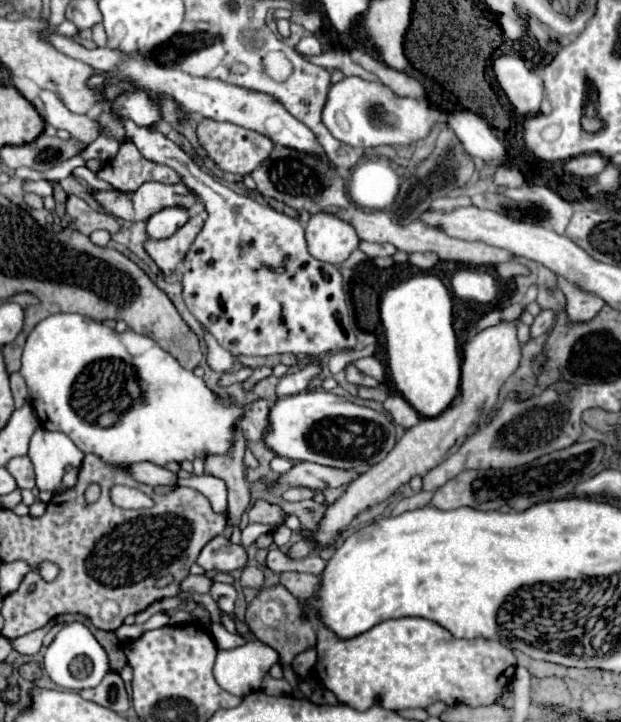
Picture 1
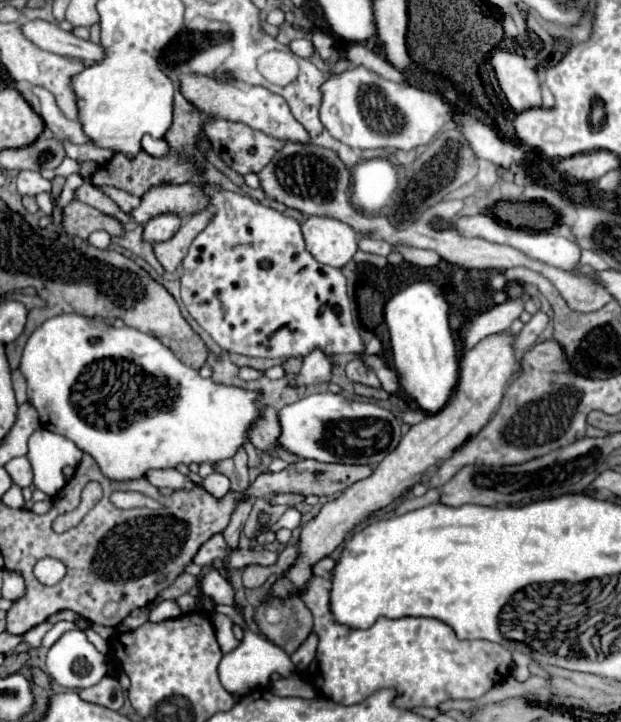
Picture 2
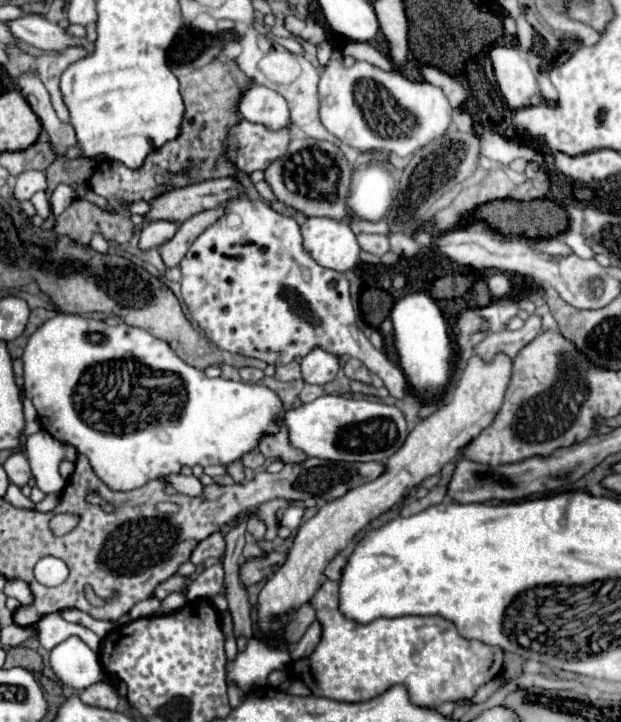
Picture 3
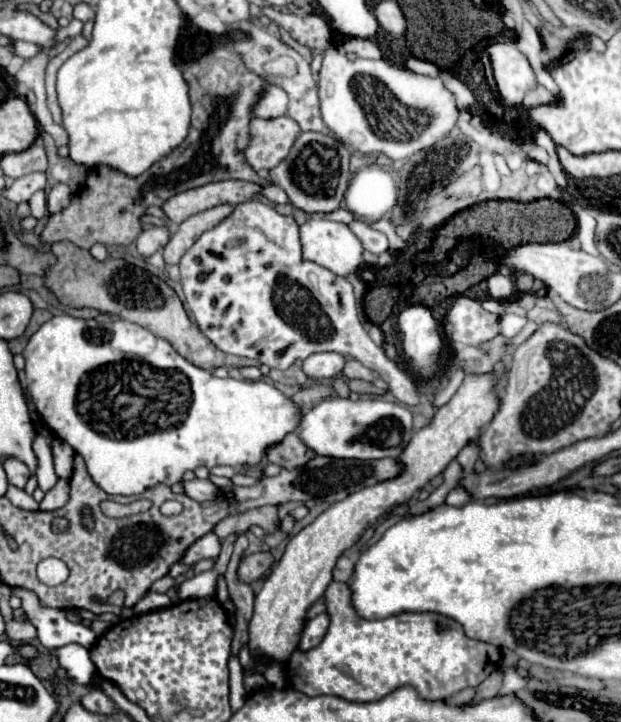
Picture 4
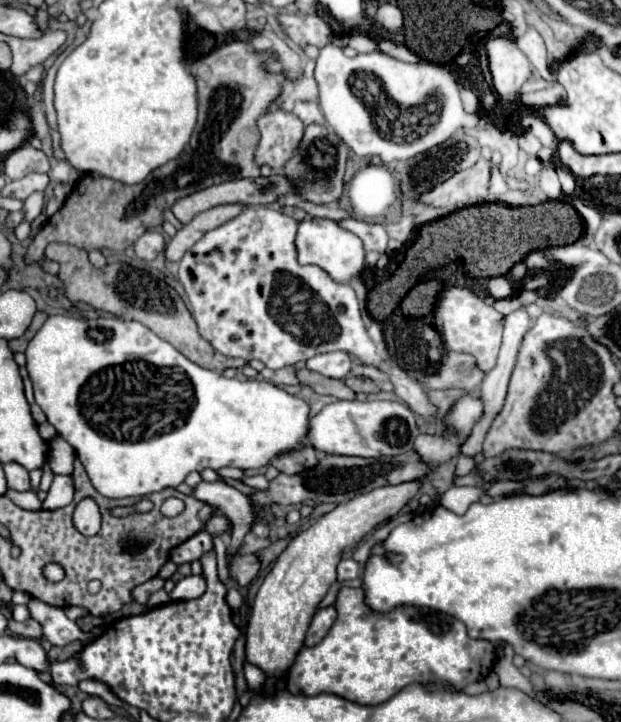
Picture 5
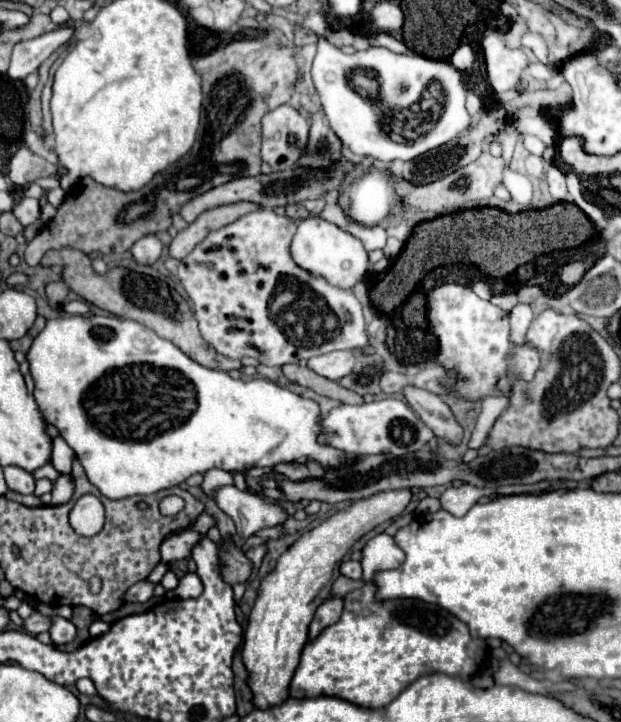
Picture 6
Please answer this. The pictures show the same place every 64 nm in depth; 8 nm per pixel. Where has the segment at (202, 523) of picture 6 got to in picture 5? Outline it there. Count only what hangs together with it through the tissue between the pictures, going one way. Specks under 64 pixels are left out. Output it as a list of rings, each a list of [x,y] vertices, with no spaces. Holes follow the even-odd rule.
[[[222,514],[212,516],[212,518],[208,520],[208,524],[206,524],[206,530],[208,530],[210,534],[216,534],[216,536],[224,536],[230,528],[232,528],[232,522],[230,522],[226,516],[222,516]]]

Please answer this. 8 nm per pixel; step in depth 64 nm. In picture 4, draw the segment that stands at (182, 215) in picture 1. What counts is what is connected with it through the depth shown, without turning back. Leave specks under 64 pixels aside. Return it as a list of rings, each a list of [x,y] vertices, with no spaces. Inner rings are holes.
[[[152,226],[138,236],[138,240],[136,240],[138,254],[140,256],[152,256],[154,252],[162,250],[168,240],[170,240],[170,228],[168,226]]]

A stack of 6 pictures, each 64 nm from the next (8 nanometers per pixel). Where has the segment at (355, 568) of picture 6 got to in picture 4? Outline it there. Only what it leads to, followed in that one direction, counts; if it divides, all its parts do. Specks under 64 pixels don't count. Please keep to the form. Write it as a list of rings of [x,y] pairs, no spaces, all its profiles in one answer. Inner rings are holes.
[[[340,556],[336,566],[334,566],[334,580],[336,582],[348,582],[352,578],[352,568],[354,568],[354,562],[348,558],[348,556]]]

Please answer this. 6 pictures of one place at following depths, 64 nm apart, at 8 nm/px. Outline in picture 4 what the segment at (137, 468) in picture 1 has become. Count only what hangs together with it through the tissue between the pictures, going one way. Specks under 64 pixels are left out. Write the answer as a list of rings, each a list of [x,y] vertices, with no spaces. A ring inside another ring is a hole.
[[[200,478],[182,480],[182,486],[184,486],[184,494],[198,502],[212,500],[212,496],[216,496],[216,486],[210,480],[200,480]]]

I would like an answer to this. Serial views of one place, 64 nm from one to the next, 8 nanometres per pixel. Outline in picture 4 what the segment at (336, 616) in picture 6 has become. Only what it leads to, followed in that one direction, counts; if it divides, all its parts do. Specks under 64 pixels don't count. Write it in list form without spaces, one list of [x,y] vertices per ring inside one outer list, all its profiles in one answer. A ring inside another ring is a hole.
[[[320,614],[314,620],[306,622],[302,636],[300,636],[300,642],[298,642],[298,650],[306,652],[306,650],[316,648],[320,644],[320,640],[324,638],[326,628],[328,628],[328,616],[326,614]]]

